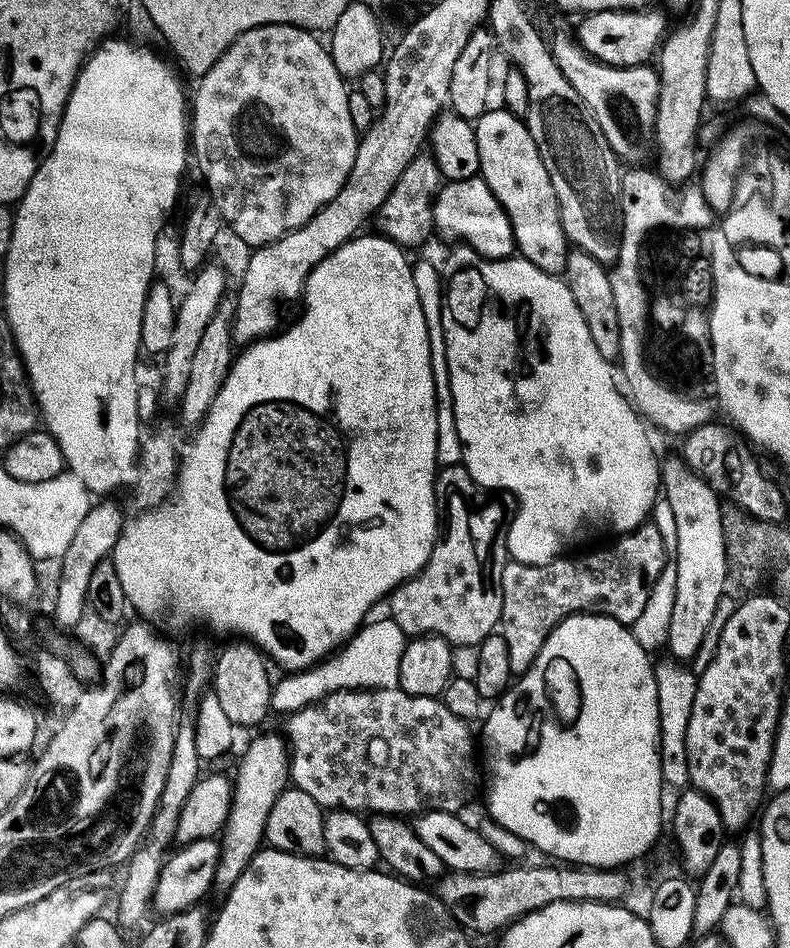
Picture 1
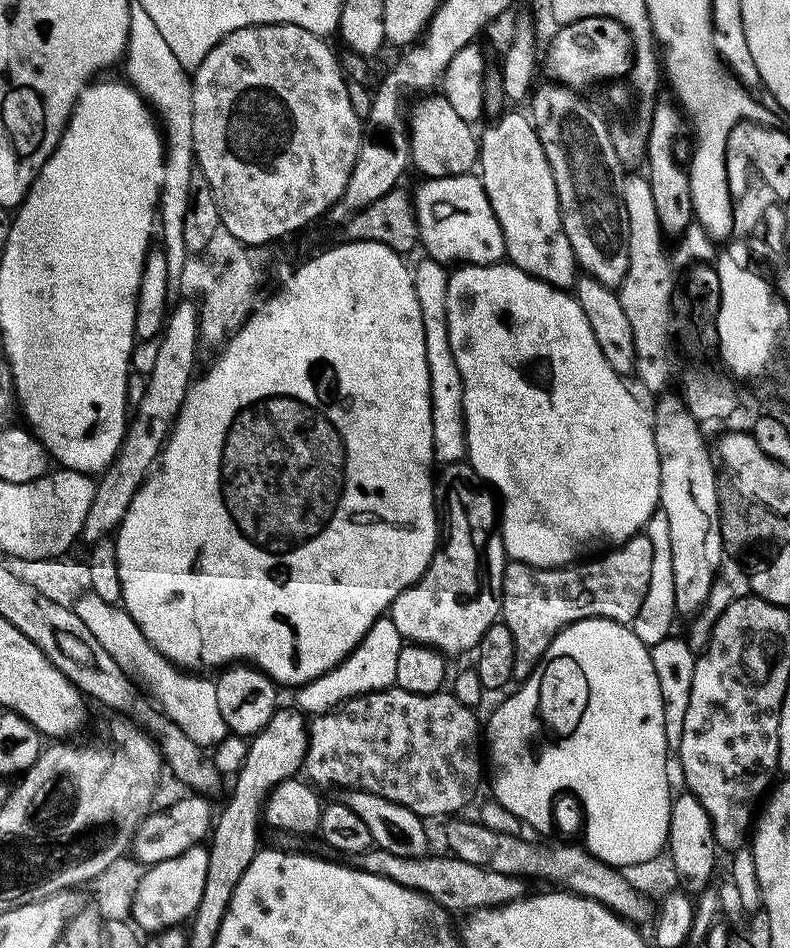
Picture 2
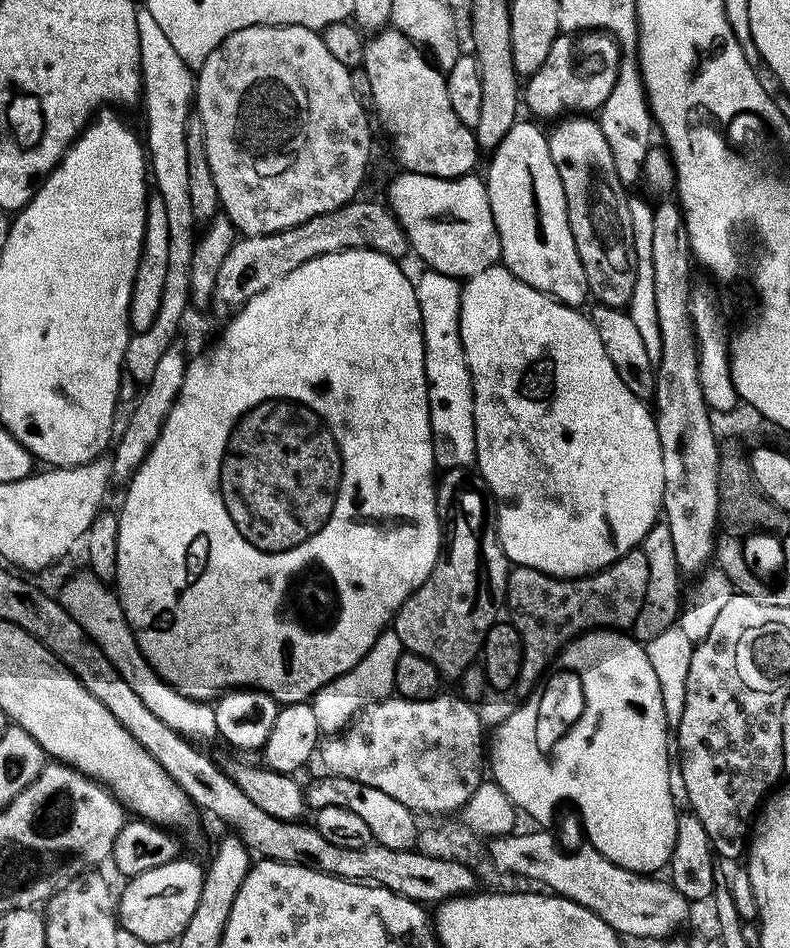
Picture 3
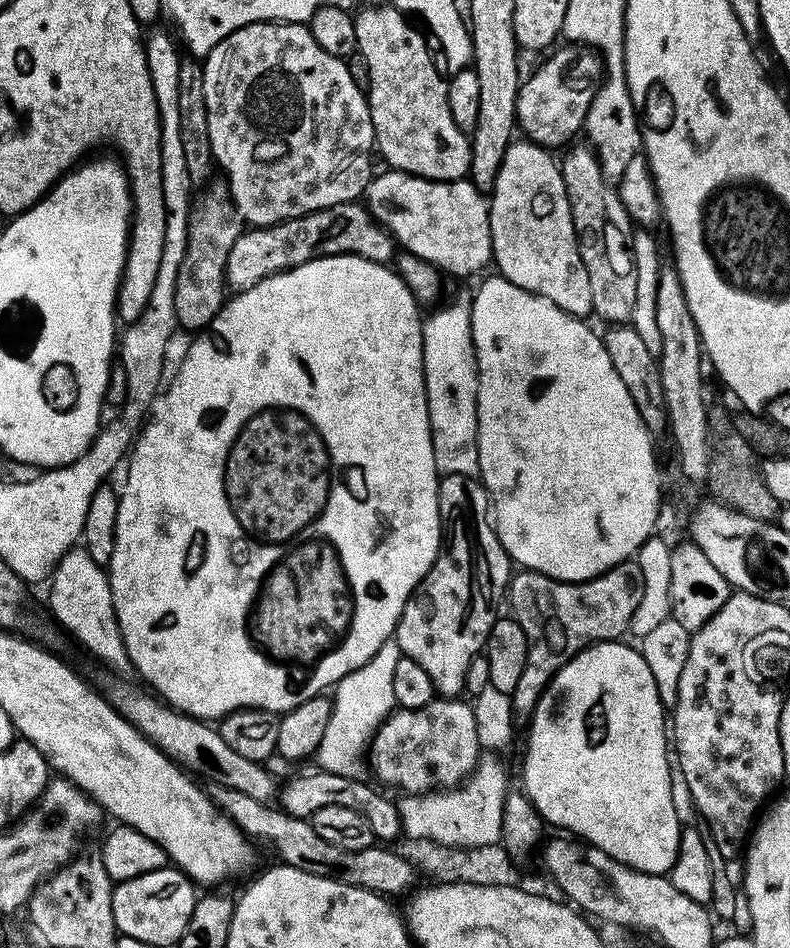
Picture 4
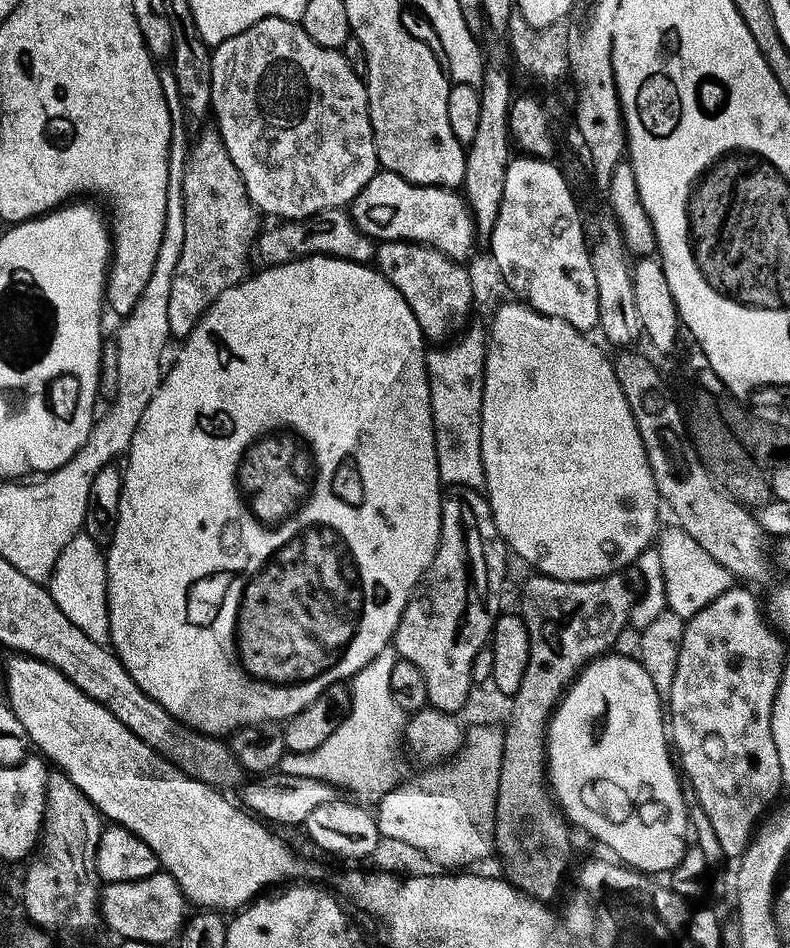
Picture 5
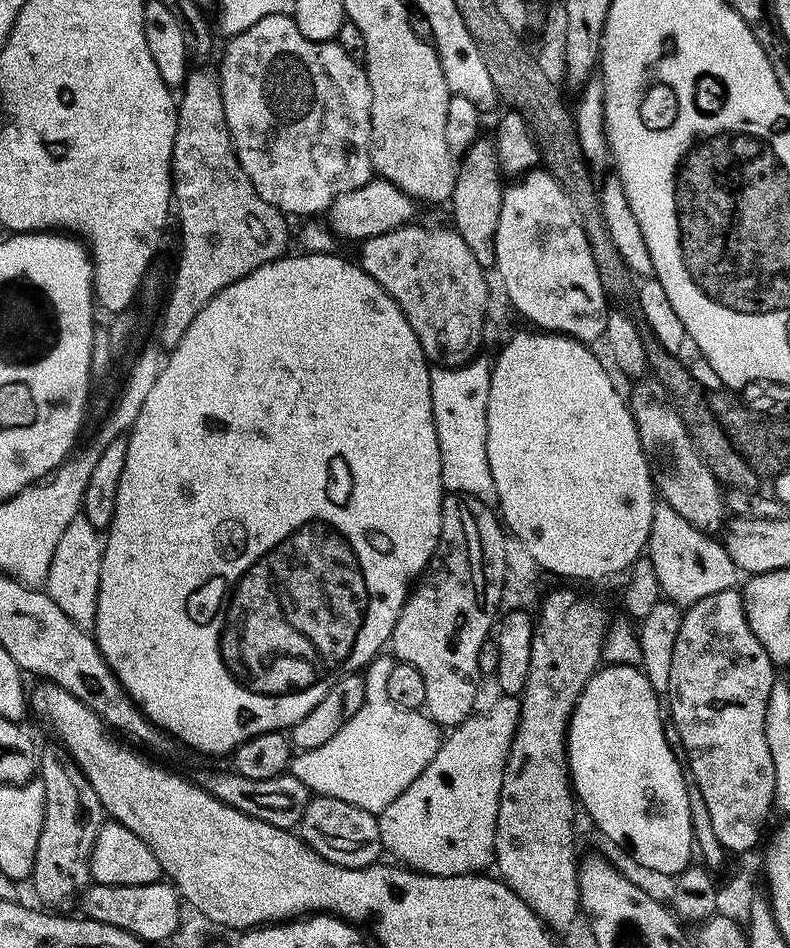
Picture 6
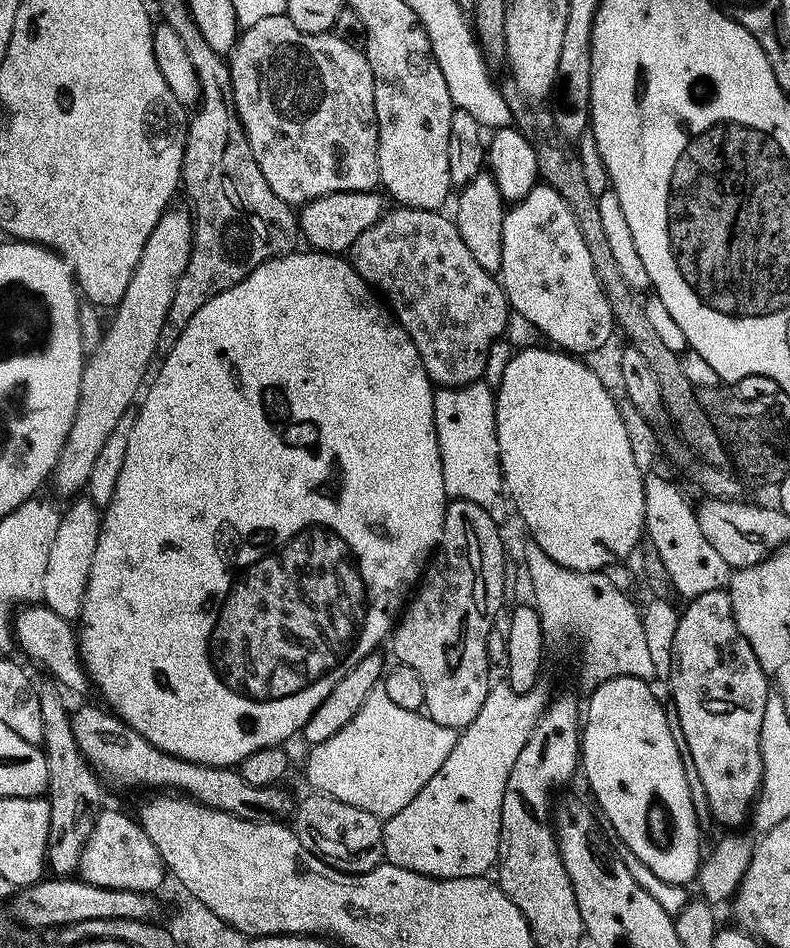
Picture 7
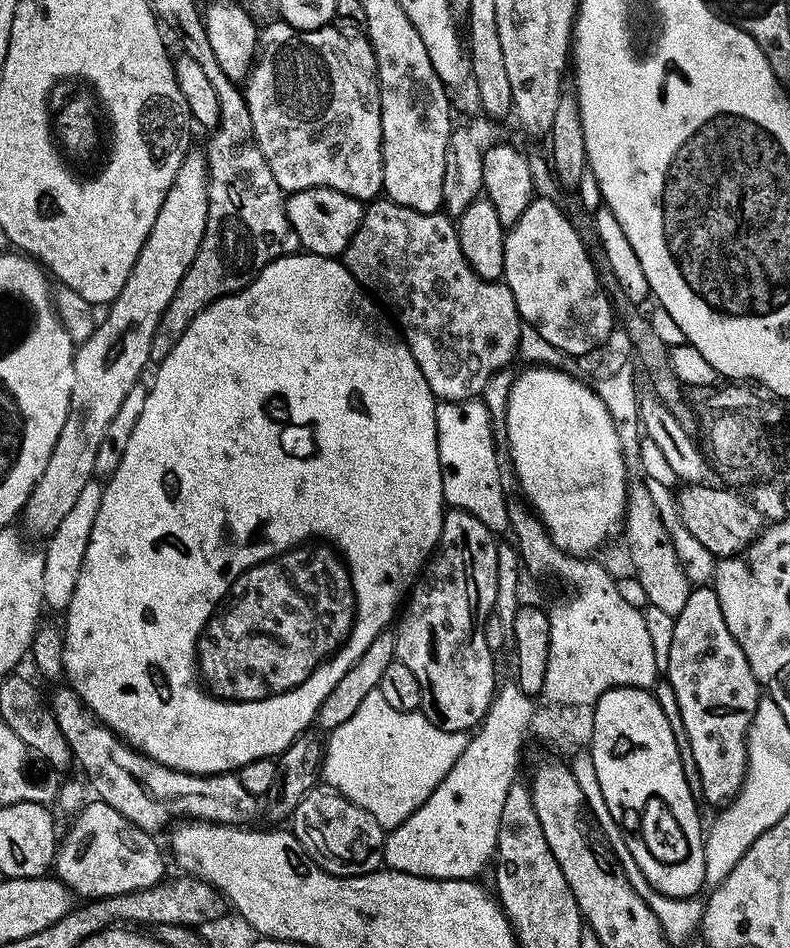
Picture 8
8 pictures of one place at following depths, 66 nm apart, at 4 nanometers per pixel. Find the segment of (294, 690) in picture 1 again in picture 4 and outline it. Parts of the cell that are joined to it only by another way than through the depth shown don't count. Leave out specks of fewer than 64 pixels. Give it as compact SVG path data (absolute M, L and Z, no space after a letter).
M395 639L388 640L380 647L378 654L374 654L374 658L370 658L370 662L358 666L358 670L346 674L334 685L336 696L331 697L332 713L330 714L330 722L326 725L326 734L322 734L322 742L318 746L314 757L315 763L320 763L317 765L323 771L342 774L343 776L356 776L359 773L360 760L362 764L366 756L366 749L372 742L372 735L380 729L382 721L392 715L397 707L394 698L394 666L398 663L400 655L402 653Z

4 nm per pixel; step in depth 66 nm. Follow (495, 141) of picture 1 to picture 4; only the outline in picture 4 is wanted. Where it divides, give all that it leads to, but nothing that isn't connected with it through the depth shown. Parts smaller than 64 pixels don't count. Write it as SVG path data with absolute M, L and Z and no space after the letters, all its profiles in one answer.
M527 138L517 139L506 150L496 182L490 189L488 217L492 235L492 259L495 271L514 282L514 286L554 302L554 306L566 310L572 316L584 318L592 312L590 278L586 275L586 266L582 266L582 254L578 250L560 166L555 159L552 161L552 156L549 149L541 148Z

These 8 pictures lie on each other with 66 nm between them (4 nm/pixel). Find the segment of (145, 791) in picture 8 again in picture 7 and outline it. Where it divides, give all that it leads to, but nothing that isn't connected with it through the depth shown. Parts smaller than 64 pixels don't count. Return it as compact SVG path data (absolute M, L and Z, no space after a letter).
M84 704L78 710L76 708L71 713L71 723L78 750L105 781L108 779L120 788L171 790L243 820L284 822L295 813L297 801L292 800L284 786L253 786L251 782L246 782L246 778L242 778L235 767L195 764L166 754L158 750L158 746L146 742L138 730L131 728L119 716L100 708L95 708L92 704Z

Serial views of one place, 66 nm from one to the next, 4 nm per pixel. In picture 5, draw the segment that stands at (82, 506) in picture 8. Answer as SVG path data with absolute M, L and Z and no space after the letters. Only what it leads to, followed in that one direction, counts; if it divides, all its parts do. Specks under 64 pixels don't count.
M81 530L66 542L66 546L62 546L58 562L46 581L58 610L62 610L62 614L66 614L66 618L86 634L86 638L102 645L109 643L107 565L105 549Z

